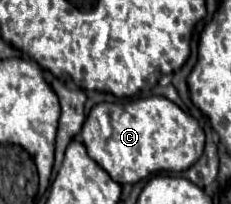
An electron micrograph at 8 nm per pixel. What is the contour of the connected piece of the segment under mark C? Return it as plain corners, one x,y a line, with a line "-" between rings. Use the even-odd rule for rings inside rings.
158,95
122,103
96,105
82,127
82,139
88,149
88,155
104,171
108,171
110,177
116,179
116,183
138,183
158,171
186,171
188,167
192,167
192,163
196,163
196,159
200,159
204,151
204,131
198,121
170,99

